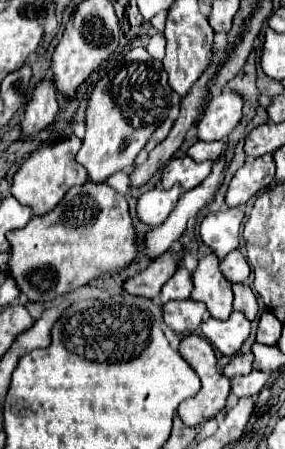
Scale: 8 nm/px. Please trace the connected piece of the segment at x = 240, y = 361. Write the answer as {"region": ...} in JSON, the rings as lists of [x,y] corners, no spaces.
{"region":[[[251,352],[247,354],[235,354],[229,364],[223,368],[223,374],[227,378],[233,378],[233,376],[239,376],[239,374],[249,374],[251,372],[251,364],[253,364],[253,356]]]}

